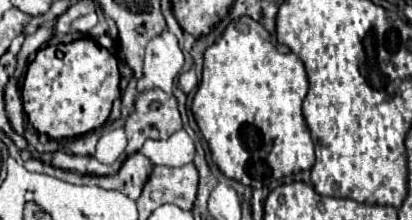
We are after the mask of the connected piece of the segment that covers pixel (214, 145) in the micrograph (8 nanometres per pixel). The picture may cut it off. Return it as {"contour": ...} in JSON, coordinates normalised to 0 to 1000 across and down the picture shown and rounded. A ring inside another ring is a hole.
{"contour":[[[580,77],[551,114],[541,159],[498,232],[493,359],[464,468],[468,532],[483,586],[493,586],[512,714],[546,805],[638,859],[667,814],[760,759],[760,641],[731,505],[745,405],[750,377],[735,277],[701,214],[672,195],[672,177],[638,114],[609,77]]]}

